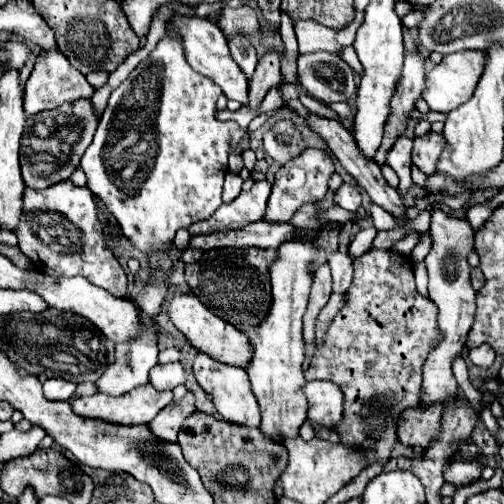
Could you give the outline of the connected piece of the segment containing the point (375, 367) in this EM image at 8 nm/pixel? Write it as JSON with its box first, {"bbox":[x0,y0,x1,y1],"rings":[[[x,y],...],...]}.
{"bbox":[305,250,435,462],"rings":[[[369,250],[353,260],[355,278],[347,290],[349,302],[329,324],[323,346],[315,348],[309,370],[305,370],[307,380],[331,380],[345,394],[343,422],[337,426],[337,434],[343,444],[357,446],[365,452],[367,460],[387,462],[391,458],[393,444],[397,440],[395,422],[405,408],[419,406],[421,392],[421,366],[435,344],[435,304],[415,290],[413,266],[407,256],[393,250]]]}

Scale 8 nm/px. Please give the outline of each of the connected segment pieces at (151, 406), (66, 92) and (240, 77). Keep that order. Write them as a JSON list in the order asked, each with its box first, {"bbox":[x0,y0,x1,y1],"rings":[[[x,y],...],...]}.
[{"bbox":[69,384,173,424],"rings":[[[151,384],[137,386],[123,396],[95,394],[69,400],[79,416],[99,418],[113,424],[149,424],[165,406],[173,402],[173,392],[157,392]]]},{"bbox":[25,48,95,116],"rings":[[[57,48],[43,50],[43,58],[37,56],[35,68],[33,68],[33,72],[27,80],[27,86],[25,86],[25,112],[31,116],[31,114],[37,114],[47,108],[53,110],[65,102],[75,102],[79,98],[91,98],[93,92],[95,90],[85,80],[85,76],[79,70],[75,70]]]},{"bbox":[167,16,249,106],"rings":[[[173,16],[167,26],[177,26],[181,30],[183,36],[183,46],[185,46],[185,58],[189,62],[189,66],[211,78],[229,100],[237,100],[241,106],[249,104],[249,82],[245,78],[245,74],[241,72],[241,68],[235,64],[235,60],[229,54],[229,46],[227,46],[227,38],[223,36],[223,32],[217,28],[217,24],[205,20],[205,18],[185,18],[185,16]]]}]

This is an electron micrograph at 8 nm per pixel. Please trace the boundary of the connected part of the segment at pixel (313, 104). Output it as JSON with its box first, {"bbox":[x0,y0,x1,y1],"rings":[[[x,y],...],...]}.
{"bbox":[299,92,337,120],"rings":[[[299,92],[299,100],[309,108],[309,112],[313,112],[313,114],[321,114],[321,116],[327,116],[327,118],[333,118],[333,120],[337,120],[337,114],[331,110],[331,108],[325,108],[325,106],[321,106],[315,98],[311,98],[311,96],[307,96],[307,94],[303,94],[303,92]]]}

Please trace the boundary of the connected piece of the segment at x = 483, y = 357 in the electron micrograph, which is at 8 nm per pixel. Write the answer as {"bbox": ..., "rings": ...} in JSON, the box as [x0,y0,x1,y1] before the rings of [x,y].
{"bbox":[469,344,495,368],"rings":[[[483,344],[483,346],[479,346],[479,348],[471,348],[469,350],[469,358],[471,358],[471,362],[475,364],[475,366],[481,366],[481,368],[489,368],[491,364],[493,364],[493,360],[495,360],[495,352],[491,352],[491,348],[487,348],[487,344]]]}

